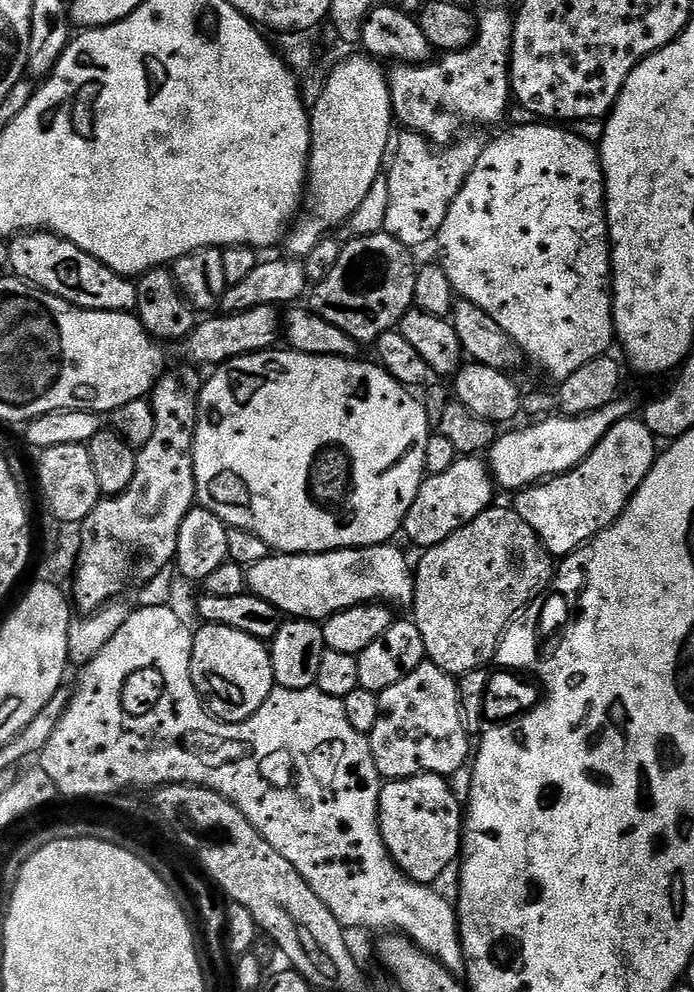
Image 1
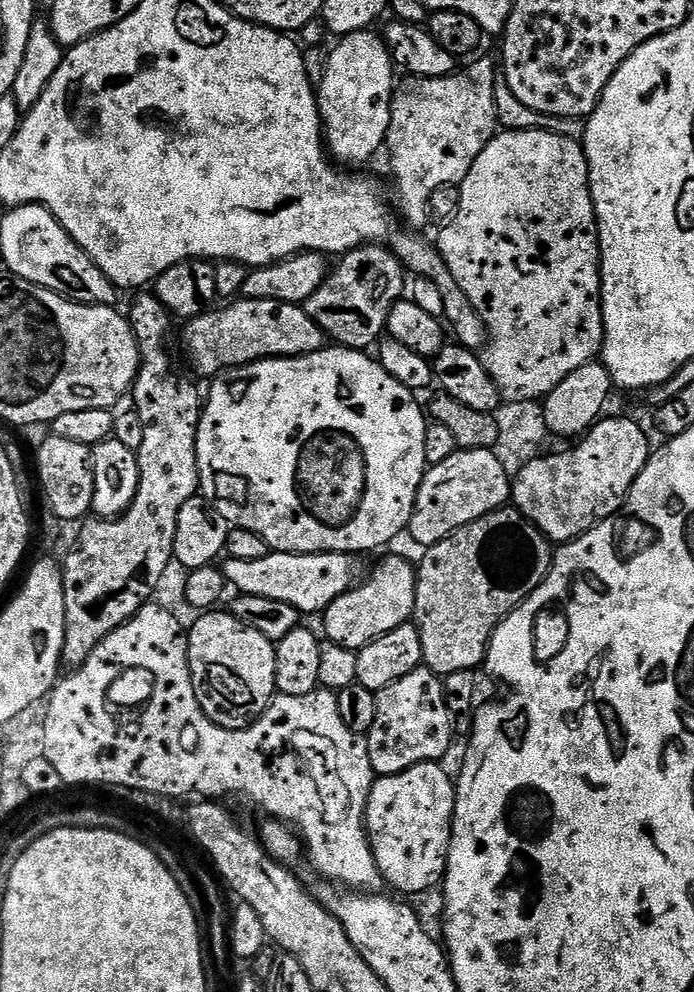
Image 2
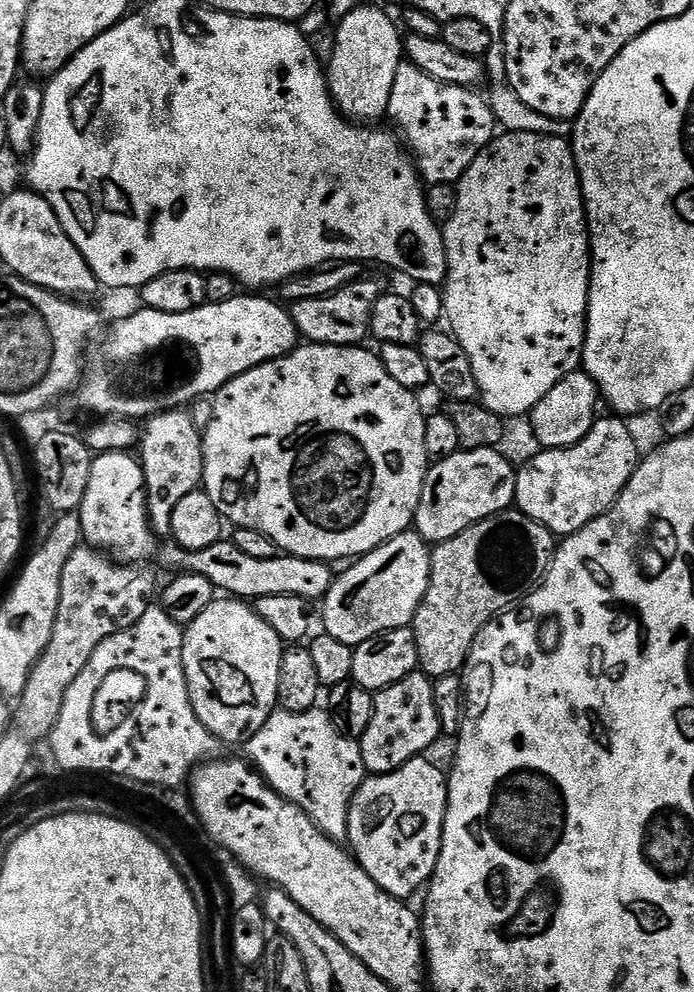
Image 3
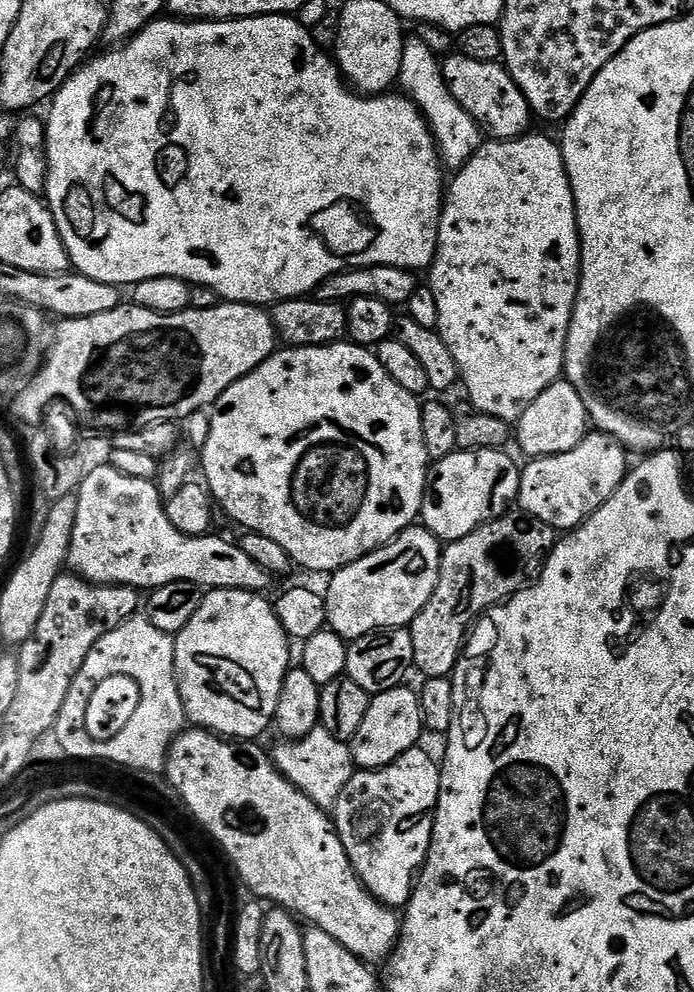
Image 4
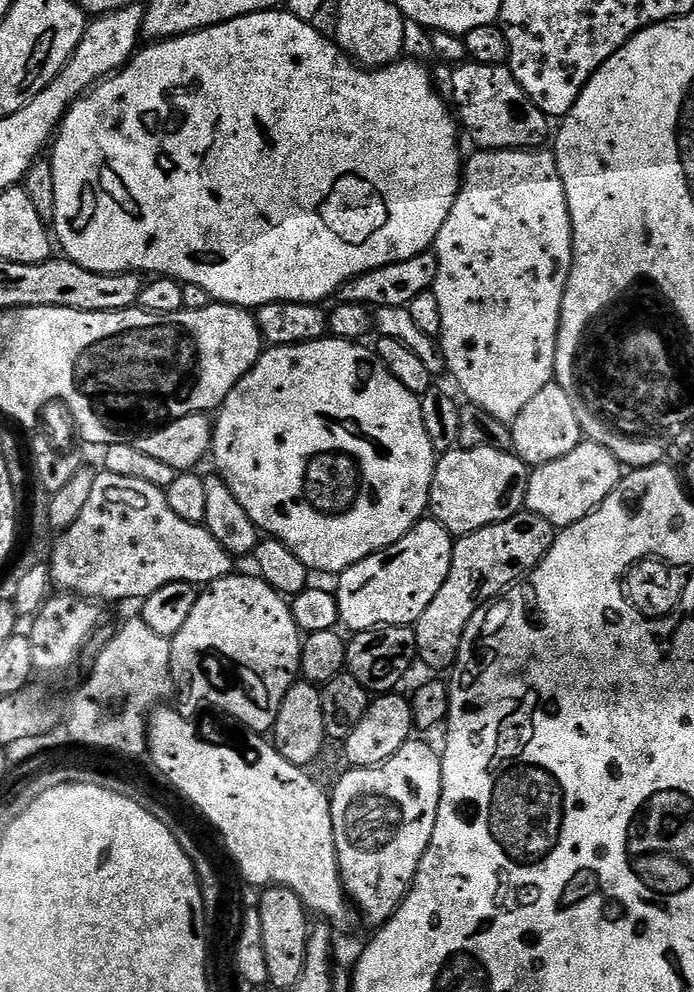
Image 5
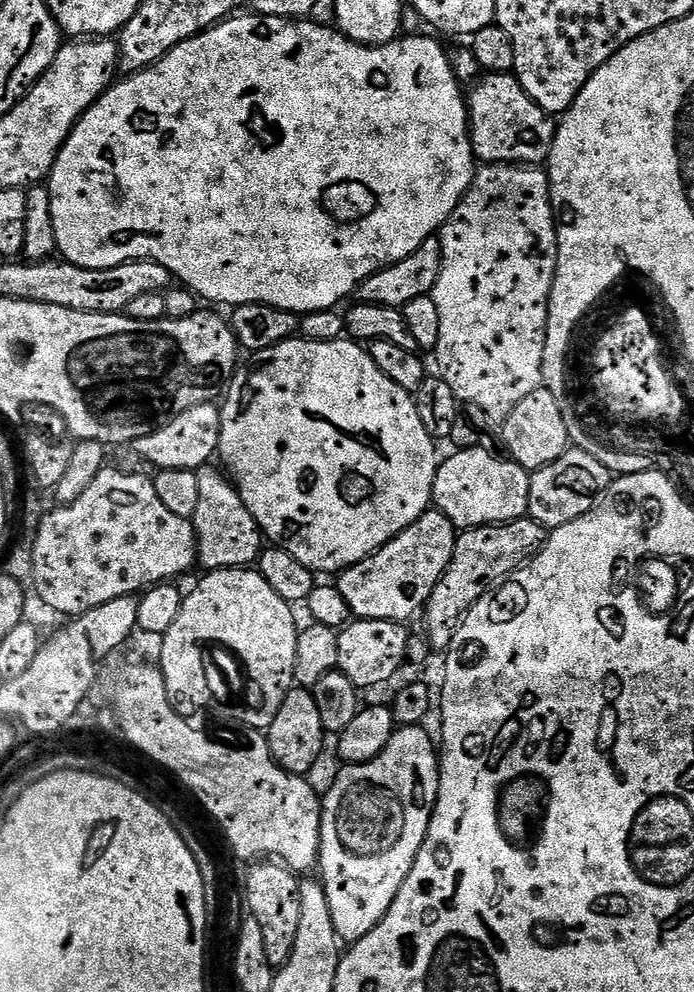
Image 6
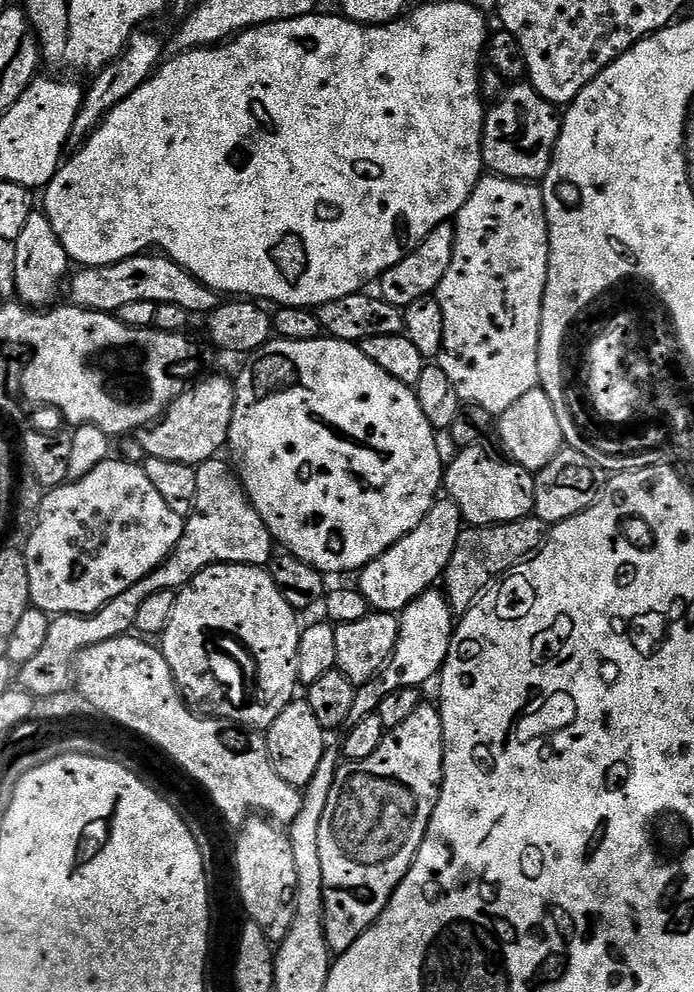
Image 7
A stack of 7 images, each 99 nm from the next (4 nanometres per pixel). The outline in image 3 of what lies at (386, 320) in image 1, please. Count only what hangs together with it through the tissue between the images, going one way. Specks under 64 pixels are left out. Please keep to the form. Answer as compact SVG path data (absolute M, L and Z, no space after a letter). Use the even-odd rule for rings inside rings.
M361 278L329 296L317 300L297 300L290 308L294 326L305 341L313 344L333 344L339 348L363 345L364 339L367 341L370 336L374 302L378 302L385 291L385 285L380 285L378 281Z

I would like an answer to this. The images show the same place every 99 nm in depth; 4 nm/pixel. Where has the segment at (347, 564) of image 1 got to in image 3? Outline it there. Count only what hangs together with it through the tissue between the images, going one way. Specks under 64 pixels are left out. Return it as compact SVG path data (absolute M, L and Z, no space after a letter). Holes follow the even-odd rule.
M230 542L206 546L206 550L197 552L185 552L175 546L169 548L168 560L176 570L202 574L202 578L210 578L213 589L220 591L221 588L224 591L221 593L248 602L255 602L266 594L294 594L309 602L319 601L328 593L334 579L334 572L323 560L303 560L287 554L278 554L274 558L249 558Z

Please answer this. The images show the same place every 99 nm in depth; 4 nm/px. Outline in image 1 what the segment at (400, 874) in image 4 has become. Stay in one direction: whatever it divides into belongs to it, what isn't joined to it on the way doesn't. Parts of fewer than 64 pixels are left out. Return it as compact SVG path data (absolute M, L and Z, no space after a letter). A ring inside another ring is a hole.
M427 774L422 776L411 776L405 780L389 780L381 787L380 790L380 833L386 842L386 850L392 856L392 860L400 868L400 871L405 876L409 876L414 882L419 884L435 885L436 879L447 870L448 867L457 863L458 857L462 852L462 833L464 830L465 813L462 811L462 801L452 792L451 783L443 776L429 776Z

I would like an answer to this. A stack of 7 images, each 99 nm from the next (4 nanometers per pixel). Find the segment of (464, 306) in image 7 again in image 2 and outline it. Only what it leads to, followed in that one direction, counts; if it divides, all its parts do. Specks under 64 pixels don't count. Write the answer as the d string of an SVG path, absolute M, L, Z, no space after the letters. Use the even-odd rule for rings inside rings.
M538 128L497 131L496 137L486 146L486 150L478 154L474 166L470 166L470 174L466 174L466 178L460 183L458 192L460 205L456 208L456 217L440 232L439 254L484 322L487 335L490 337L490 347L487 349L489 352L488 356L486 355L488 373L499 386L501 397L514 403L543 401L544 397L549 396L554 390L554 386L558 386L558 382L562 382L571 372L595 359L601 353L604 343L603 305L600 298L600 235L590 194L584 145L579 140L571 140Z

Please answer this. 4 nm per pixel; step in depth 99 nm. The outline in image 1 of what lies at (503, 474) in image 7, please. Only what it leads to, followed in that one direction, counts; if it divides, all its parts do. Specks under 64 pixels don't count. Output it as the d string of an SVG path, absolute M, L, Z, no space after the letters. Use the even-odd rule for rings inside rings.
M476 456L456 459L450 470L442 470L442 474L434 474L425 479L424 485L418 490L418 498L414 498L414 506L410 506L404 519L403 535L408 535L420 550L438 546L443 540L450 538L450 534L474 522L478 514L493 507L492 488L494 489L493 475L483 459Z

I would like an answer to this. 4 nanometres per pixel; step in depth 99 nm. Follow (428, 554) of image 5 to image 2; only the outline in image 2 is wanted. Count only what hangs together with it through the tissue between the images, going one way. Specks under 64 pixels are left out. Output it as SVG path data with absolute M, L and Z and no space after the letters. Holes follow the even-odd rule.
M388 556L363 582L342 594L322 613L323 635L338 646L359 650L382 634L390 634L398 626L409 623L416 610L417 569L400 556ZM365 583L365 584L364 584ZM328 635L328 636L326 636Z

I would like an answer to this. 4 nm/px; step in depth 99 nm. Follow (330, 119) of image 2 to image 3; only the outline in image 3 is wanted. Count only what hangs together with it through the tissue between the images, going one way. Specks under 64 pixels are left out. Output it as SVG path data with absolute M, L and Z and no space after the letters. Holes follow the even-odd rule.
M361 6L350 10L345 17L338 20L334 31L336 45L334 54L326 61L326 75L328 90L332 94L332 101L347 119L353 122L380 122L388 115L390 106L390 90L394 90L394 74L398 74L398 66L406 52L406 44L400 40L401 29L380 8Z

